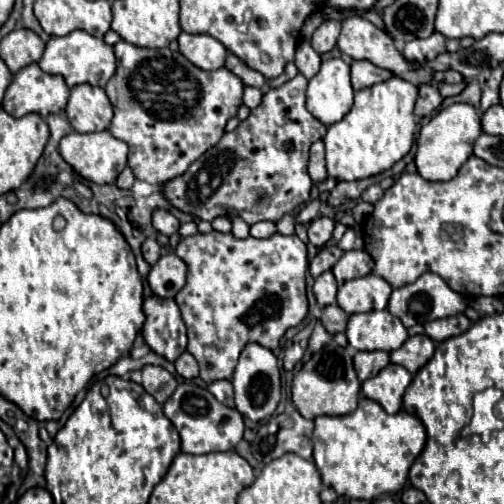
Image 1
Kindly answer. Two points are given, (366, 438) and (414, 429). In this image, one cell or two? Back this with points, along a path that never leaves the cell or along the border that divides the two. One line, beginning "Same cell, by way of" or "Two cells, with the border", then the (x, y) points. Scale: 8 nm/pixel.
Same cell, by way of (366, 437)

